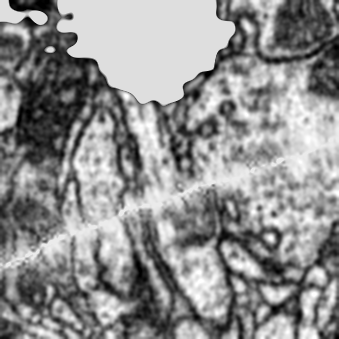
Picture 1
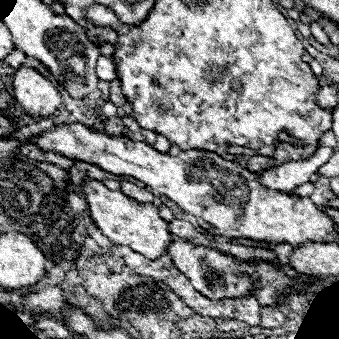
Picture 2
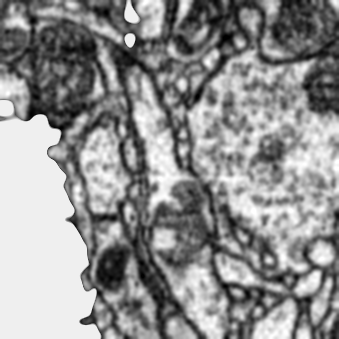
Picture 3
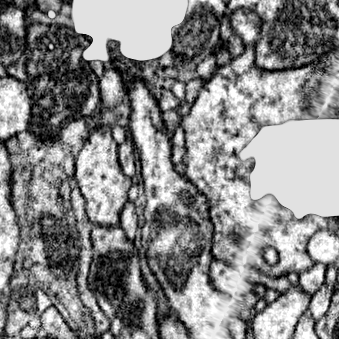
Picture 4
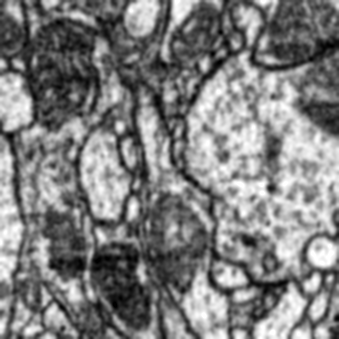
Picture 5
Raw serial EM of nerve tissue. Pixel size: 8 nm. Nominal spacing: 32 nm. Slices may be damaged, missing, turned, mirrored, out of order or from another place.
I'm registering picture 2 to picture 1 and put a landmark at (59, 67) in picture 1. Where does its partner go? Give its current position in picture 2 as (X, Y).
(22, 190)

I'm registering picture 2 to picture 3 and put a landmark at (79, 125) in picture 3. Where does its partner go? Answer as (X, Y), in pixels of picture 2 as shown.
(80, 216)

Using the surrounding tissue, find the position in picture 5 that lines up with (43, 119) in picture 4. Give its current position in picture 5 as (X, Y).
(45, 114)

